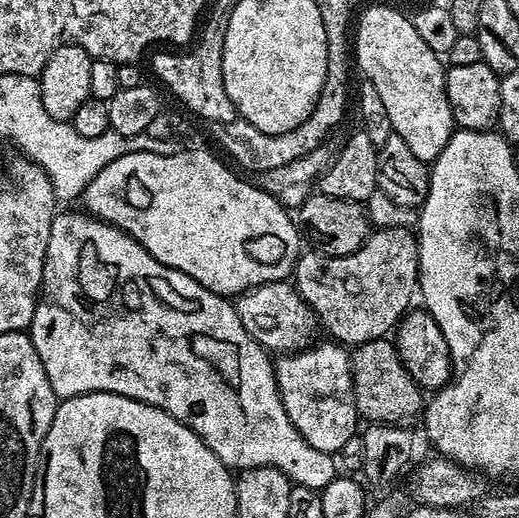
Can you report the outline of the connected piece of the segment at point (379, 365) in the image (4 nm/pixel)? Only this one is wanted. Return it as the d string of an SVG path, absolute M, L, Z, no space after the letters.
M380 337L356 346L349 358L349 366L351 367L351 404L357 409L358 418L366 417L366 422L369 423L396 425L409 423L416 413L418 416L422 412L423 390L415 383L415 379L411 379L407 367L403 367L401 356L397 353L397 346L392 340Z

